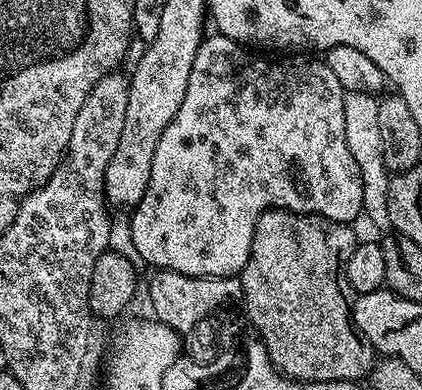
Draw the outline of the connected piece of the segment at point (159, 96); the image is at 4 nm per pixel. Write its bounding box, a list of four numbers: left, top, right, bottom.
[103,18,205,210]

